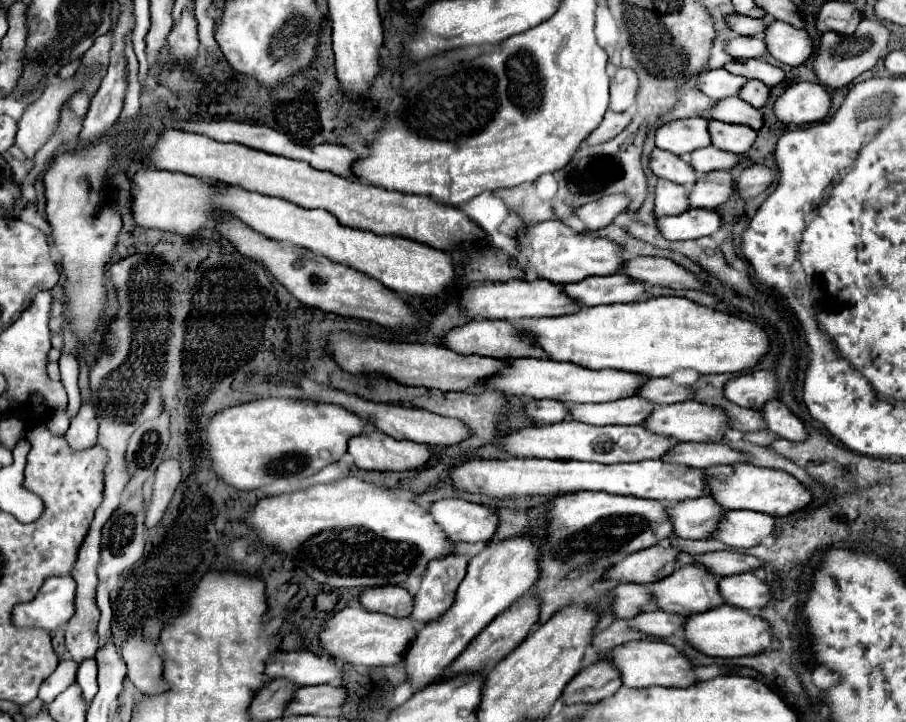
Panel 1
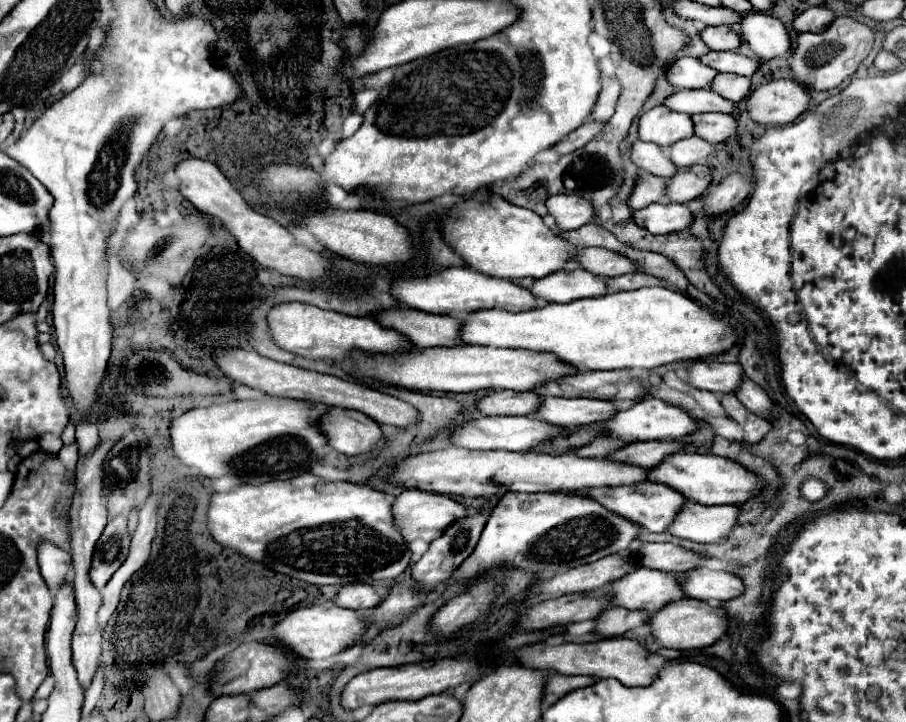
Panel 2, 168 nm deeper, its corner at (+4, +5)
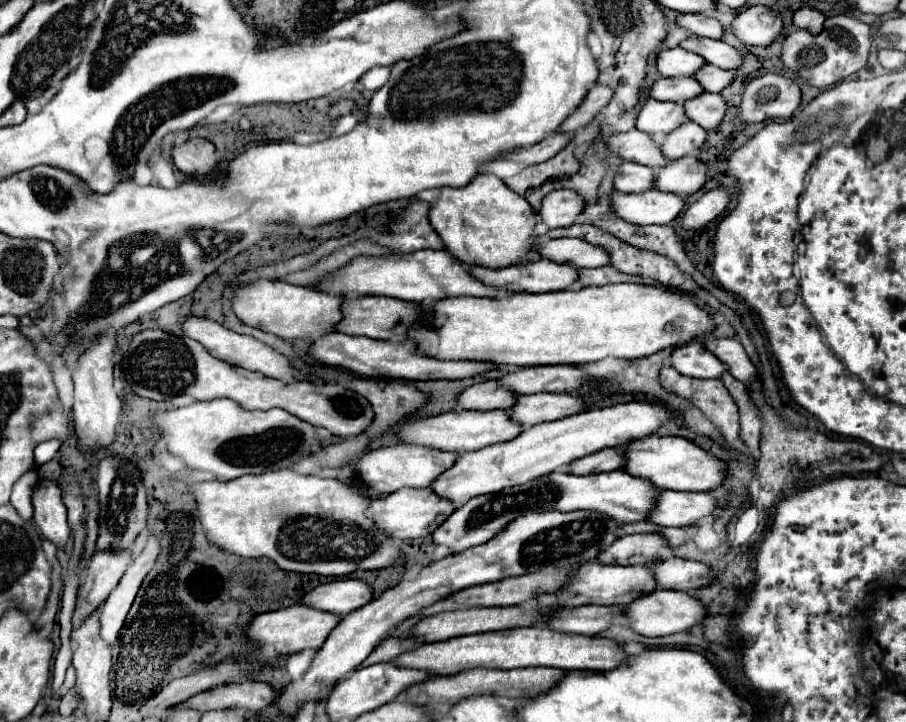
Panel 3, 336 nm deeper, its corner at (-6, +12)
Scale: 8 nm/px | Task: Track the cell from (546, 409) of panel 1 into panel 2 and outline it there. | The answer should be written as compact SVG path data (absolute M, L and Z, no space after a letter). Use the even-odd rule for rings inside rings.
M498 391L478 401L478 409L484 415L532 415L542 397L534 391Z

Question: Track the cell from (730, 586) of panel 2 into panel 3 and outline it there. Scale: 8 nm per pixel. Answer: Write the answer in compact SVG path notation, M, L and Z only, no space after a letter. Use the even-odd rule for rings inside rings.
M668 558L668 560L658 560L654 566L650 566L658 588L666 590L682 590L690 592L702 586L712 584L714 574L710 566L694 560L684 560L684 558Z

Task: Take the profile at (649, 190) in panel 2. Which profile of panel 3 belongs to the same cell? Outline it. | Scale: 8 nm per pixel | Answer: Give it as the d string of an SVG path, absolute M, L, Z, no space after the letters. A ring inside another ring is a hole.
M622 162L618 168L618 174L614 176L614 188L624 194L640 194L650 188L654 188L654 168L634 164L634 162Z

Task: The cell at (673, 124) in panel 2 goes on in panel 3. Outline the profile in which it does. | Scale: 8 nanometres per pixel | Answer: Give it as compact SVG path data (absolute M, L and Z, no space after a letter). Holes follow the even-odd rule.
M648 98L646 104L640 108L640 114L636 118L636 128L646 134L654 134L654 132L668 134L670 130L680 126L684 120L686 120L686 114L682 104Z

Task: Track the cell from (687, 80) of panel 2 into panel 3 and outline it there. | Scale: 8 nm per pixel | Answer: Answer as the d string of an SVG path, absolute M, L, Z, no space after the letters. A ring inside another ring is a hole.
M672 48L662 50L656 58L656 70L662 76L694 76L704 64L704 58L698 58L698 54L692 54L684 48Z

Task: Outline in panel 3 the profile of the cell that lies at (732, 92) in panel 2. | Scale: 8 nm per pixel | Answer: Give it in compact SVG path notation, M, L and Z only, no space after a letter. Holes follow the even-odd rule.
M704 64L694 78L700 82L700 86L706 92L722 92L722 88L726 88L734 80L734 70L722 70L722 68Z

